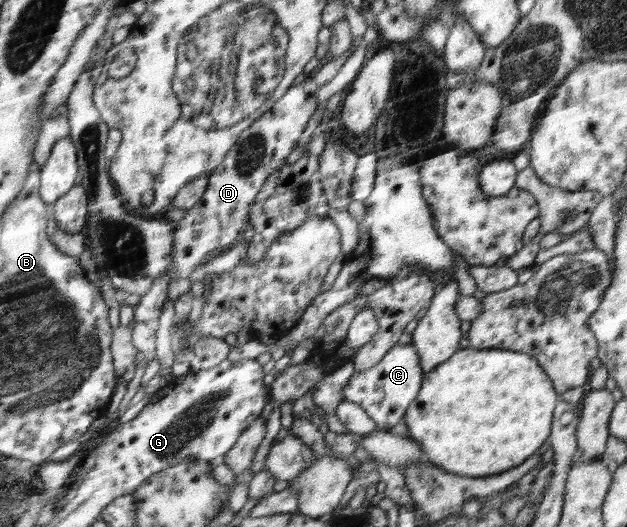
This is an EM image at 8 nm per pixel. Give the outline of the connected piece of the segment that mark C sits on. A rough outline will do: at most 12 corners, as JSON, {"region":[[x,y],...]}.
{"region":[[396,344],[342,389],[378,430],[400,423],[422,383],[411,344]]}

